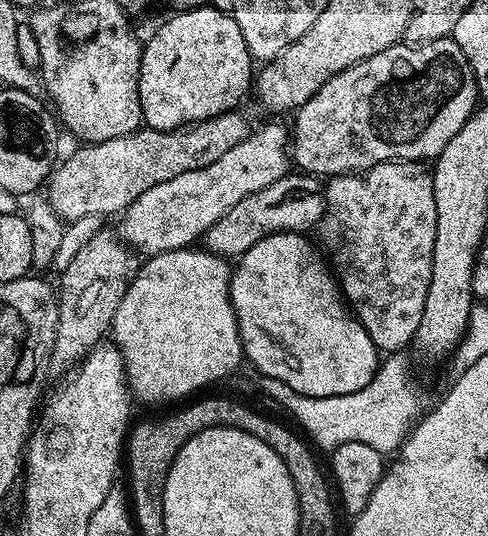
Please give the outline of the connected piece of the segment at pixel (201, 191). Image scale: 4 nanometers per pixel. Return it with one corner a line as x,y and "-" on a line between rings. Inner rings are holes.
265,125
250,132
243,143
231,147
220,159
215,159
207,167
199,171
186,171
183,175
175,175
175,179
167,179
167,183
159,183
159,187
151,187
151,191
143,191
135,203
131,203
120,218
119,236
126,245
145,255
166,253
176,249
188,249
194,243
200,242
205,233
239,203
239,199
247,199
247,195
255,195
255,191
263,191
263,187
271,187
281,177
286,176
291,169
291,133
281,125

